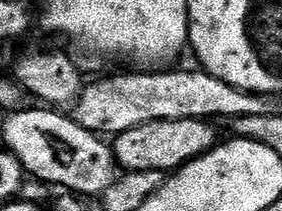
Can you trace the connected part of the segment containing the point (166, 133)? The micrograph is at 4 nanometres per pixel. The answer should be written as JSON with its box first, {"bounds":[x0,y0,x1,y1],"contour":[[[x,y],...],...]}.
{"bounds":[112,120,219,172],"contour":[[[155,120],[151,124],[139,124],[139,128],[131,128],[112,139],[113,158],[125,172],[176,172],[219,145],[213,126],[216,125],[209,120]]]}

